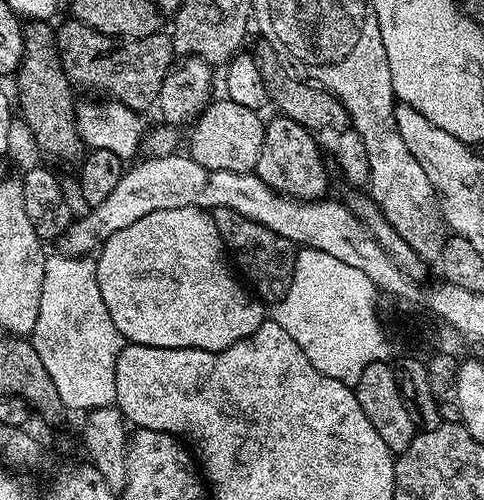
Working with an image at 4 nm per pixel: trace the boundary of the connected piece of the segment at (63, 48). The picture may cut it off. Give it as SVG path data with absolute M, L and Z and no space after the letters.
M68 18L65 21L56 28L56 45L62 66L77 89L97 88L105 92L105 97L139 114L146 113L151 104L153 107L159 101L162 82L174 67L171 35L159 31L137 40L117 40L77 20Z

